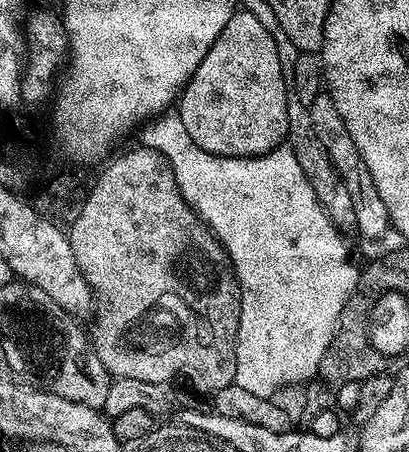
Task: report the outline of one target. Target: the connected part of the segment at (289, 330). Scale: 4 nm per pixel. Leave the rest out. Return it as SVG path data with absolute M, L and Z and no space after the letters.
M164 112L150 119L143 127L145 145L150 150L155 150L167 159L171 165L171 171L175 177L177 188L181 196L193 211L194 217L199 218L215 233L217 241L223 245L223 250L227 253L227 258L231 261L231 266L235 269L233 273L234 281L237 283L237 305L239 307L239 327L235 329L235 381L234 385L240 386L245 392L251 392L253 396L274 399L278 390L283 390L286 386L306 384L319 373L319 365L329 348L329 344L335 335L335 325L339 323L341 308L345 308L347 295L352 293L359 286L360 267L354 266L347 257L351 250L347 247L347 242L343 239L344 231L333 224L333 220L325 212L325 208L317 200L317 192L313 192L313 184L301 172L301 164L297 164L297 156L293 156L290 145L278 146L275 150L270 150L267 154L258 154L256 158L222 158L216 154L205 152L193 144L189 132L185 132L185 124L181 124L181 116L177 112Z

